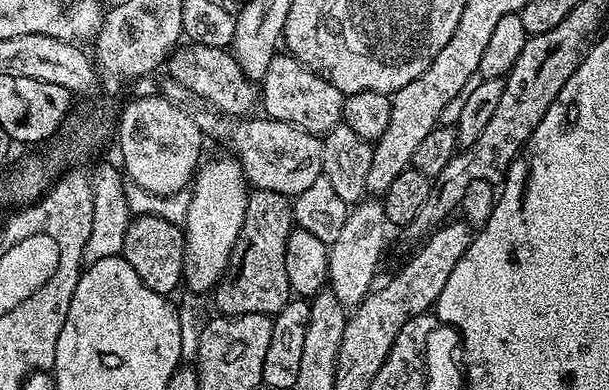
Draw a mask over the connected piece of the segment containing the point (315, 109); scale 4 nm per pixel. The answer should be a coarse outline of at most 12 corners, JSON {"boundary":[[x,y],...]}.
{"boundary":[[287,53],[262,80],[263,114],[323,136],[345,94]]}

